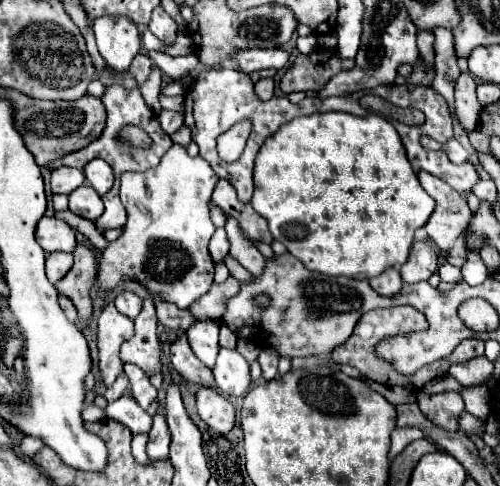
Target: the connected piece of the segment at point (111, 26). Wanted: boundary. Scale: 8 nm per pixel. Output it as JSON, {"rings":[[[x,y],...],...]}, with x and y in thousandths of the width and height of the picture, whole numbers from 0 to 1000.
{"rings":[[[194,35],[186,43],[186,64],[194,101],[214,138],[238,150],[254,146],[282,97],[274,51],[254,35]]]}

